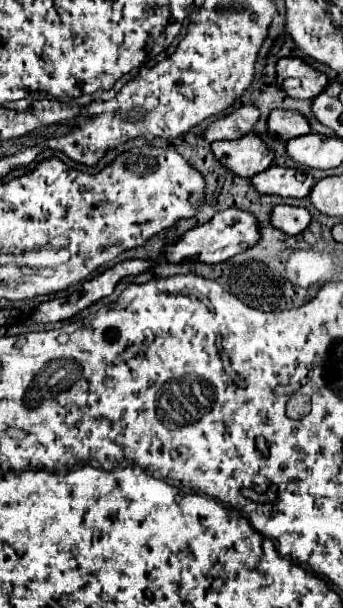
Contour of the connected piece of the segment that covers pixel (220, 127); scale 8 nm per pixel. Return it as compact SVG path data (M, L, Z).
M241 106L227 116L217 118L205 130L205 140L211 144L215 140L235 140L251 132L253 124L259 120L259 108Z

